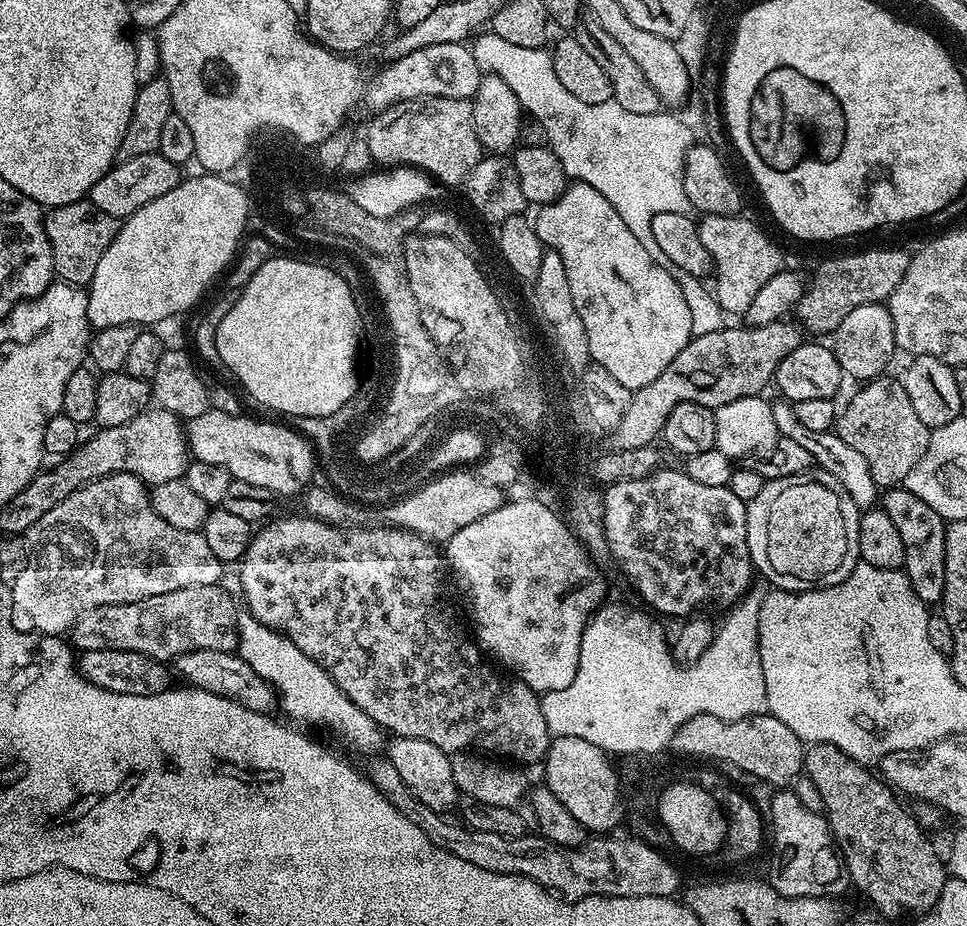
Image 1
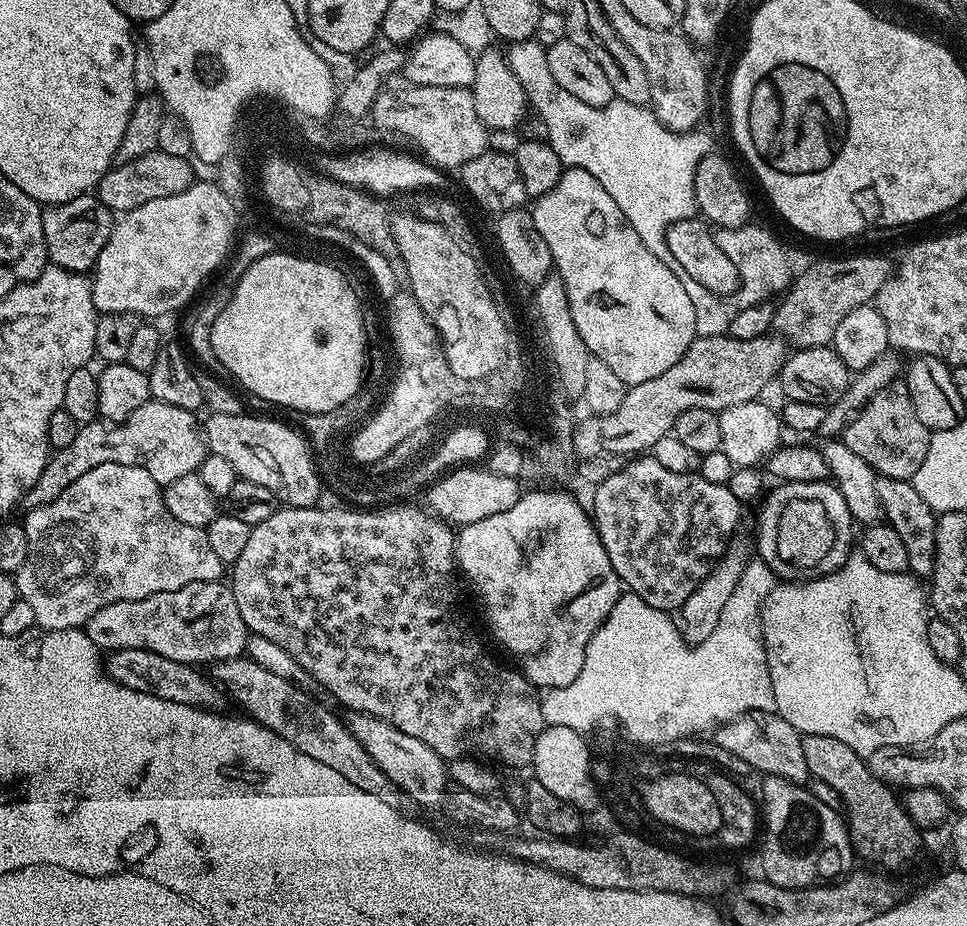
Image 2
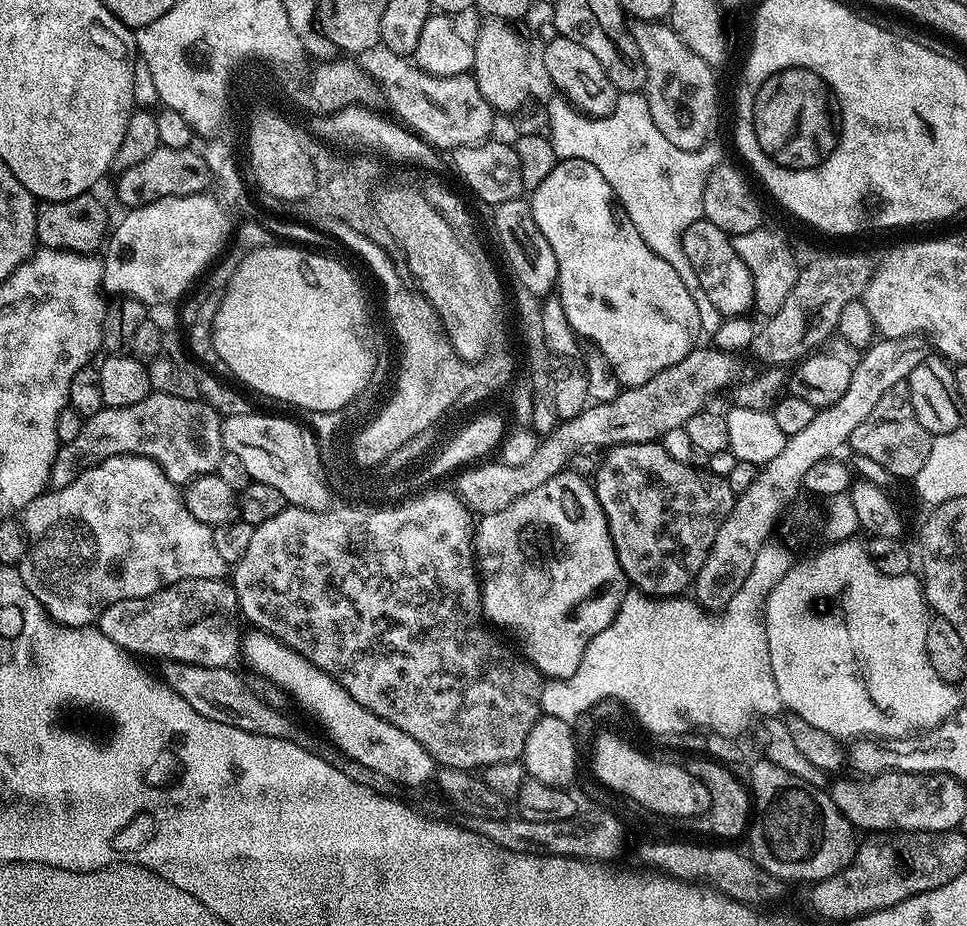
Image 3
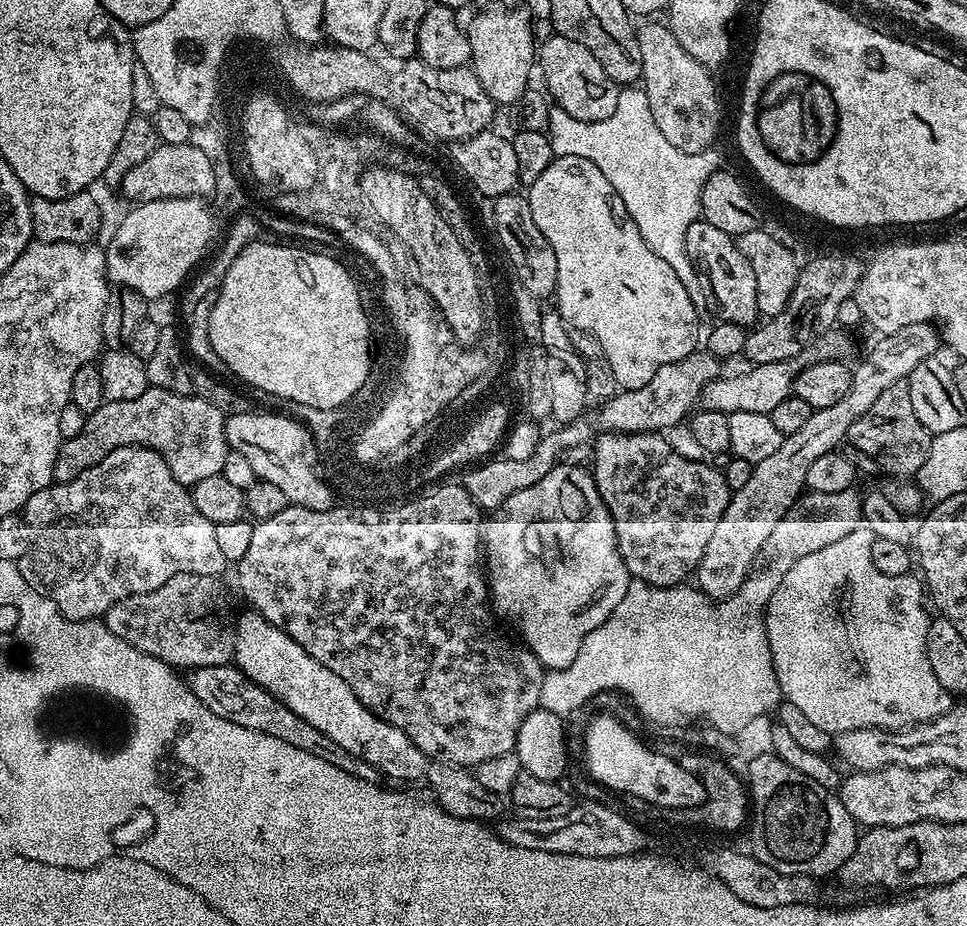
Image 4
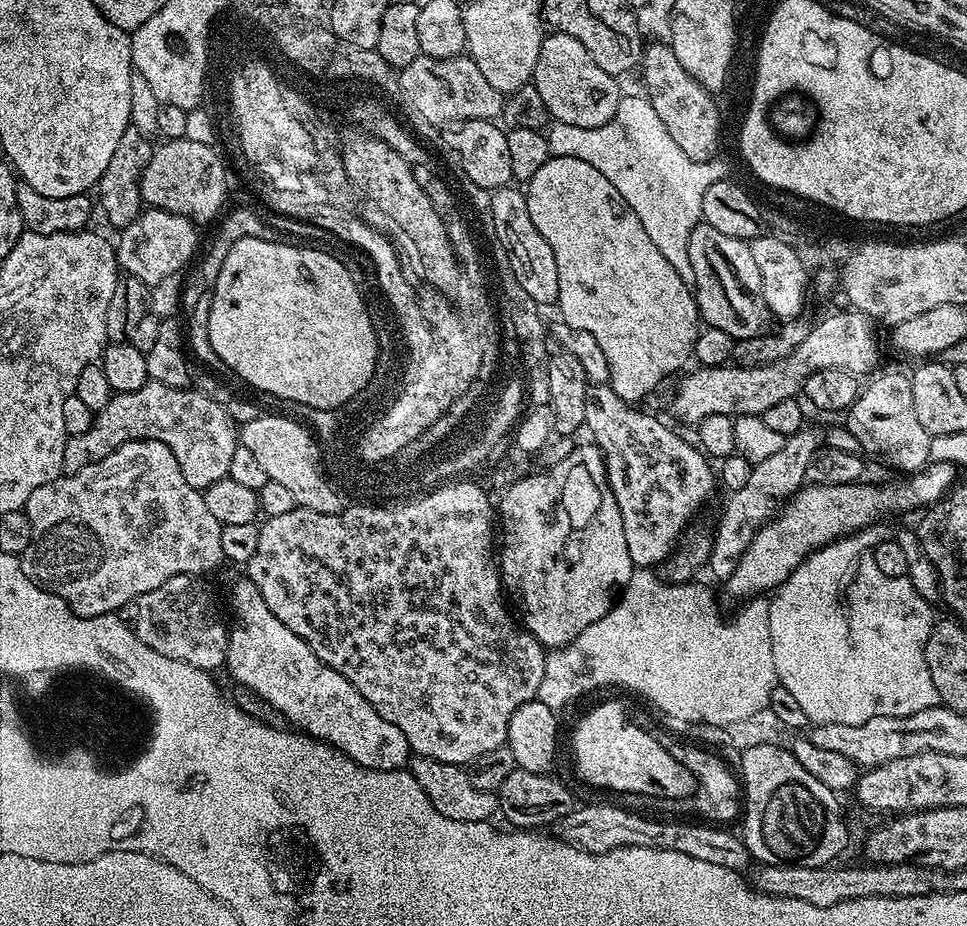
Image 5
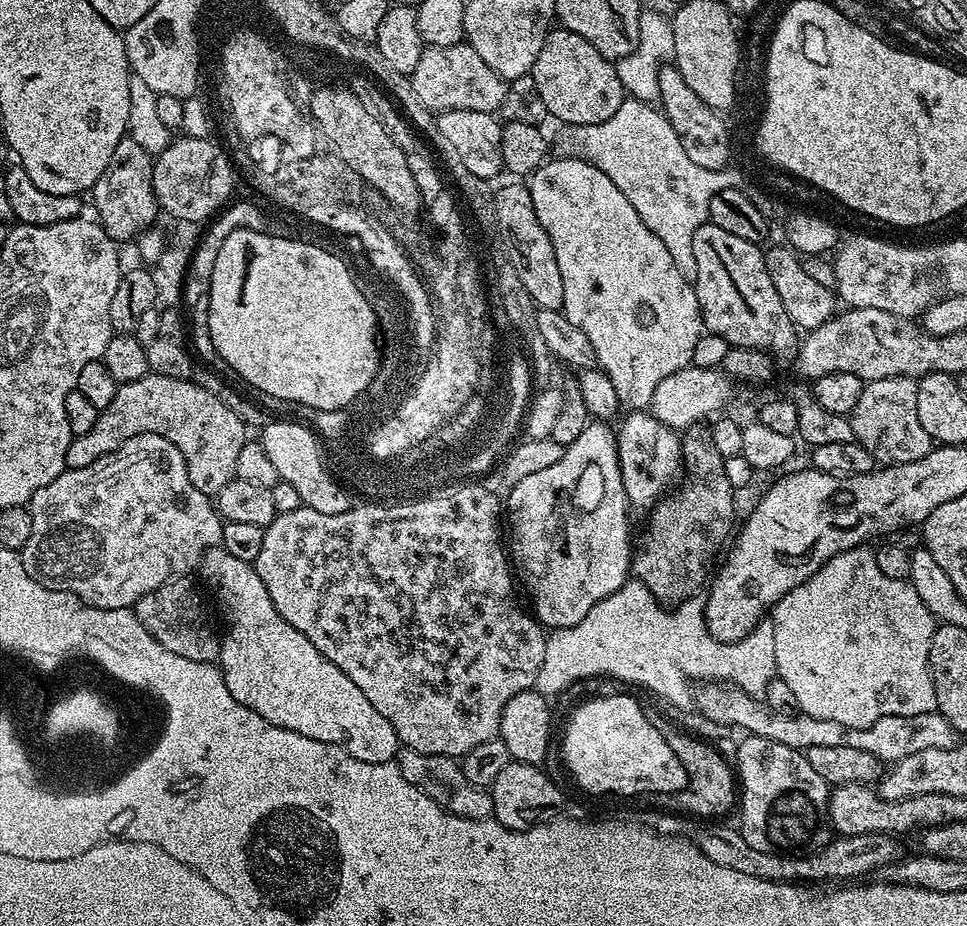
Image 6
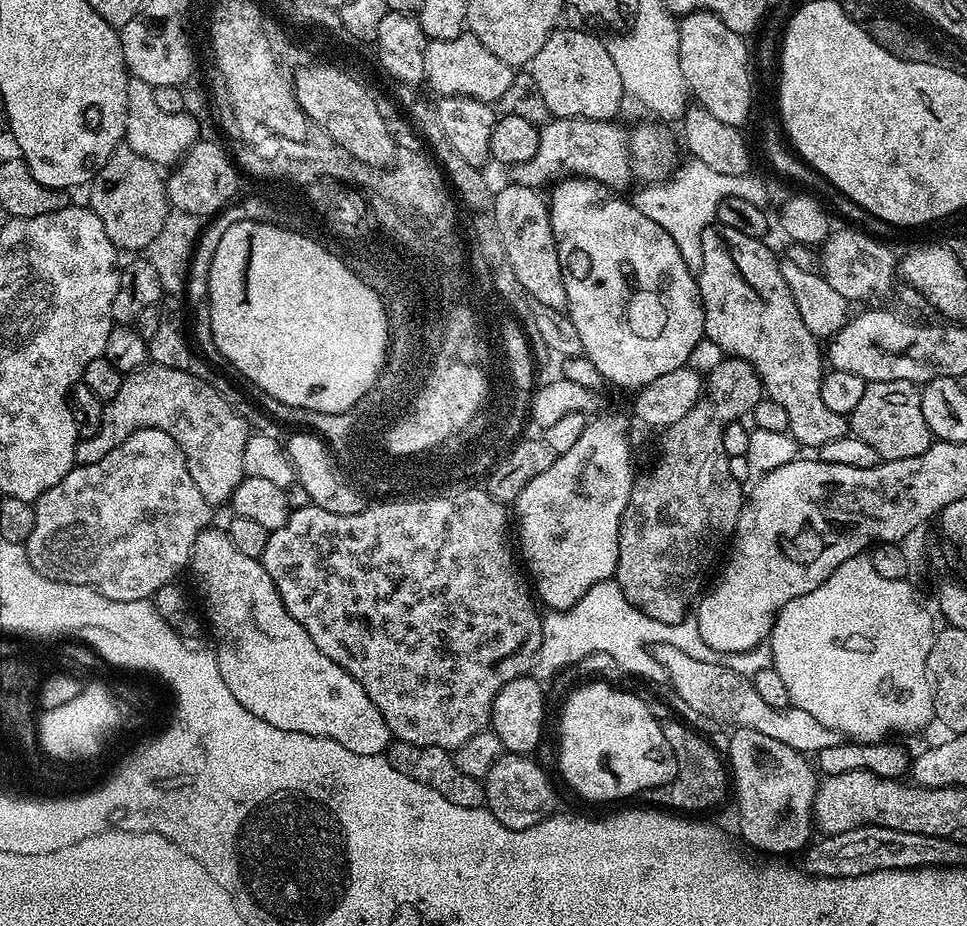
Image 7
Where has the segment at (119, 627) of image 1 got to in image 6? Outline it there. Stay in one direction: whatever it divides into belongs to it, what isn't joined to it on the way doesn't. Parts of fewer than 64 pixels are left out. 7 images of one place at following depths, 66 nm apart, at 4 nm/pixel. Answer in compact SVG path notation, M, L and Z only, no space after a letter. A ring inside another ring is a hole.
M177 578L168 580L158 590L150 590L134 605L136 617L146 626L148 633L166 650L182 658L197 660L203 664L215 661L220 655L221 637L212 629L208 621L208 612L204 609L204 600L200 592L191 584L191 579Z

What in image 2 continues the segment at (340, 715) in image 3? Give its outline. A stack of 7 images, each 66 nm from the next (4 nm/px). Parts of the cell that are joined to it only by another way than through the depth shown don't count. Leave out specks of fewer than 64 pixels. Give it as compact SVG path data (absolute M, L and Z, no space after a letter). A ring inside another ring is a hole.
M365 712L349 715L346 725L382 773L408 794L413 802L417 805L436 804L443 798L444 791L450 787L449 769L445 760L434 754L426 742L418 742L418 738L410 738L410 734L402 734L402 730L393 724L368 716Z

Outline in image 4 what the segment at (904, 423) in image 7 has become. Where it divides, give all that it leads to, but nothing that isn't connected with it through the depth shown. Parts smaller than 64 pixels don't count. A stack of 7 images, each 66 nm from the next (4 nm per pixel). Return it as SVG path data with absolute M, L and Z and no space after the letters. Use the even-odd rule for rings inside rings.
M901 382L882 390L868 411L850 426L846 440L852 448L874 458L881 473L912 478L926 462L933 437L933 433L928 432L922 422L918 422L918 414L914 414L914 406L910 403L908 385Z

